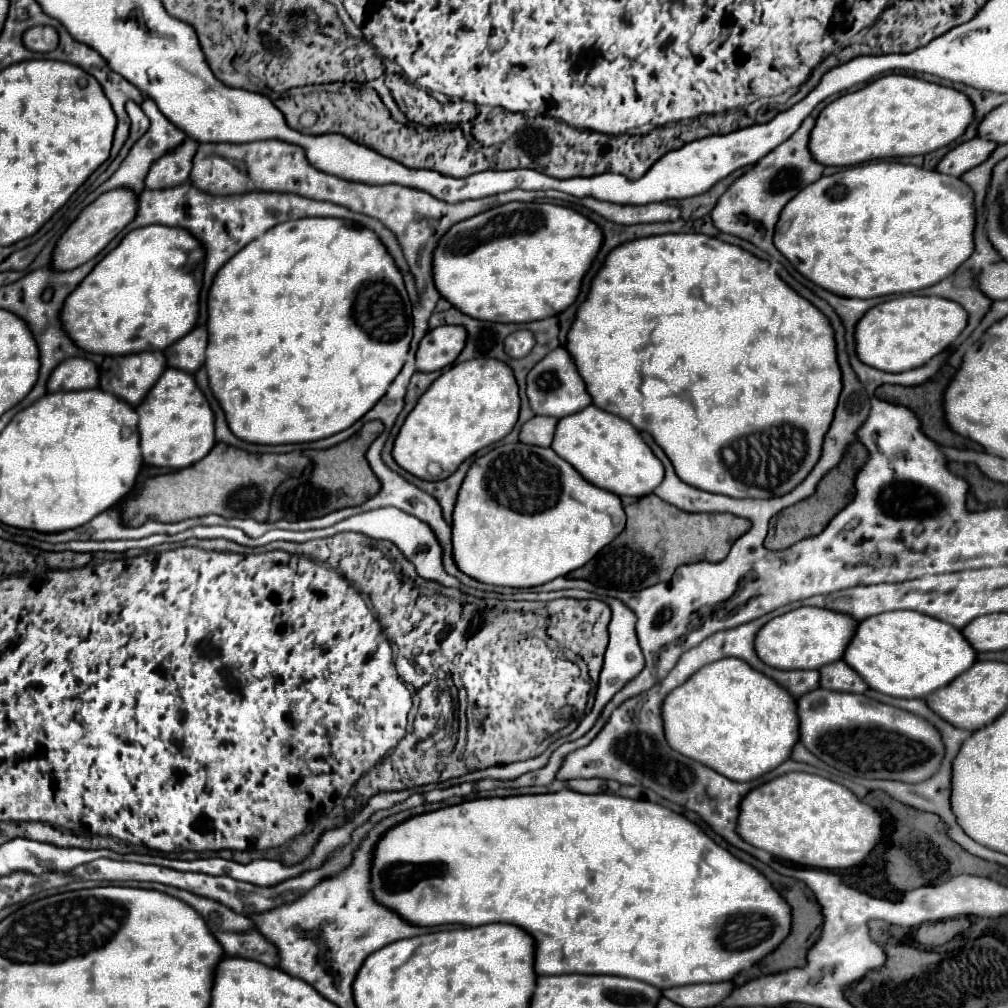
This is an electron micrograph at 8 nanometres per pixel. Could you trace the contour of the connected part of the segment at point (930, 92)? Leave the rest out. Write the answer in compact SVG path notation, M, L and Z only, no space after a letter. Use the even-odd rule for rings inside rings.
M887 74L827 104L809 134L809 152L823 166L855 166L879 158L929 154L951 144L973 120L971 100L939 84Z

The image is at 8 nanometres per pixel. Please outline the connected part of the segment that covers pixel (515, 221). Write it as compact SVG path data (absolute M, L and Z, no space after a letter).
M509 202L509 204L501 204L495 208L489 208L477 216L471 216L471 220L461 220L457 224L453 224L441 238L437 248L433 250L433 282L437 292L459 312L475 318L475 320L487 320L487 322L505 322L511 324L511 320L515 318L523 318L523 322L513 322L513 324L525 324L525 322L533 322L533 320L543 320L549 316L555 316L559 312L563 312L567 306L571 306L579 294L579 286L581 280L585 276L585 272L589 270L591 262L595 260L599 248L603 242L603 234L599 230L597 224L593 224L591 220L587 220L585 216L581 216L579 212L565 208L565 206L555 206L555 204L541 204L541 202Z

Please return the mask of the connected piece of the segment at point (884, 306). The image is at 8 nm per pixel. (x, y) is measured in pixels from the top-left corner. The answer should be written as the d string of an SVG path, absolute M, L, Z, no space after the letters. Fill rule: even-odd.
M899 296L881 302L865 312L865 316L855 326L855 352L859 360L871 368L883 372L905 372L927 364L933 356L943 352L967 326L967 312L951 300L939 300L935 296Z

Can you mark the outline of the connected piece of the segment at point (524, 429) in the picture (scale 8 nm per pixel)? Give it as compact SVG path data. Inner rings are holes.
M533 416L529 422L521 426L519 442L523 444L535 444L535 446L549 446L553 440L557 420L551 420L549 416Z

